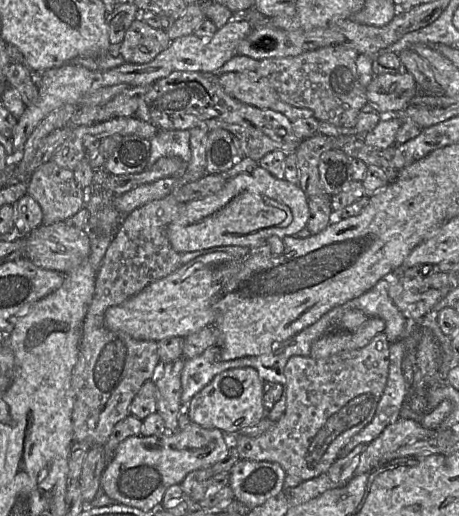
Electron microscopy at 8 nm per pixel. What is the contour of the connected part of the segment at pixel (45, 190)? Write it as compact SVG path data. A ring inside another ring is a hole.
M53 160L31 175L27 194L40 205L44 225L66 221L86 207L87 189L77 184L72 170L58 166Z

